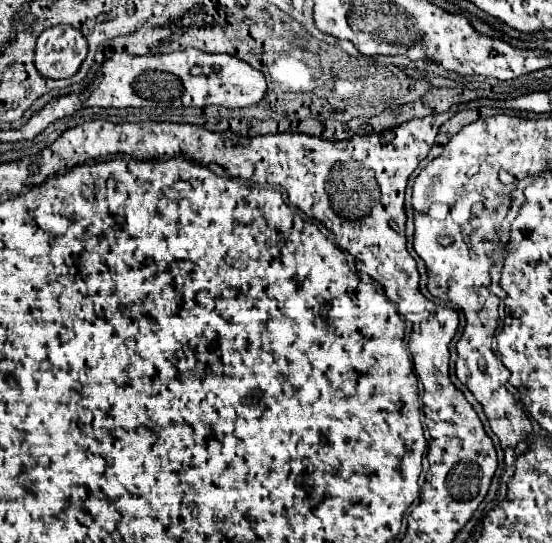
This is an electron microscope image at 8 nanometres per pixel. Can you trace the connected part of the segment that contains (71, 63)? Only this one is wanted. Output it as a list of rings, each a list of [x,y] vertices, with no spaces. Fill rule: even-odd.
[[[53,25],[37,39],[35,65],[49,79],[73,77],[87,57],[87,39],[71,25]]]

